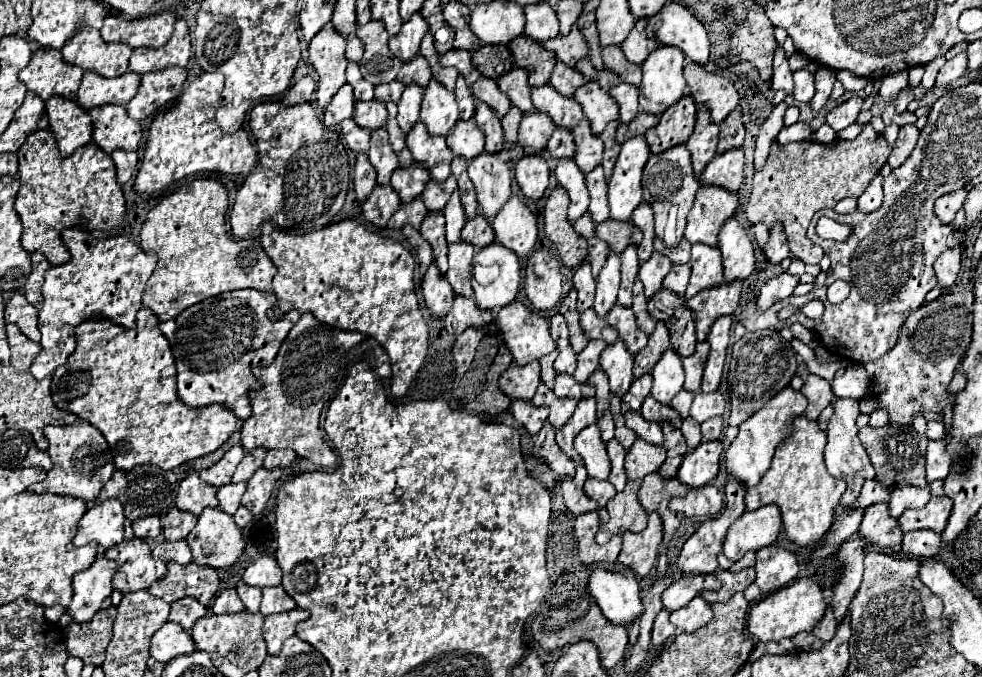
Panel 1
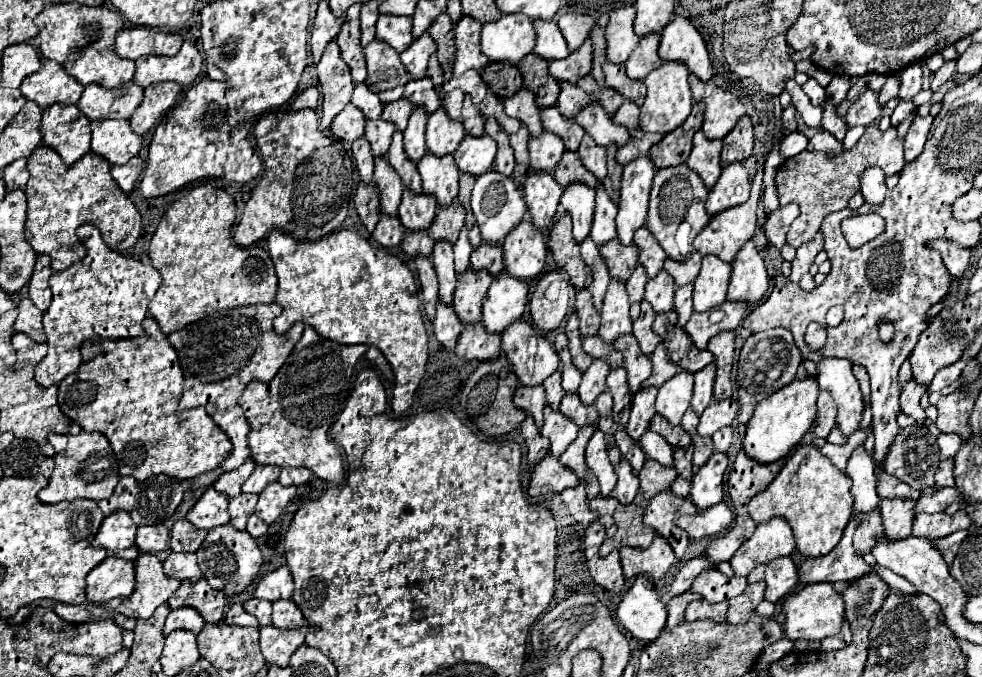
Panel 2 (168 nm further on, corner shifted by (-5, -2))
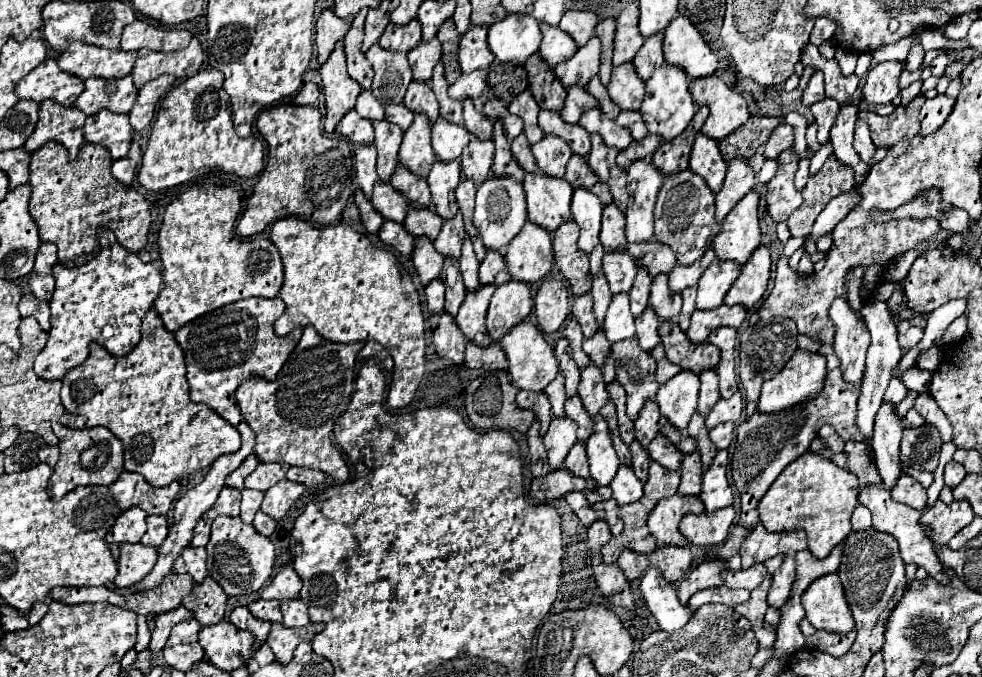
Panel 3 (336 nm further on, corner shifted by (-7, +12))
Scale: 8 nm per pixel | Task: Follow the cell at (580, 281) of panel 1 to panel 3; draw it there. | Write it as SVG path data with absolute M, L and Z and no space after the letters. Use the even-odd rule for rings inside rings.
M590 293L576 297L574 307L572 307L572 315L580 323L582 333L584 333L586 339L592 337L598 331L598 325L596 325L596 319L594 319L594 311L592 311L592 295Z

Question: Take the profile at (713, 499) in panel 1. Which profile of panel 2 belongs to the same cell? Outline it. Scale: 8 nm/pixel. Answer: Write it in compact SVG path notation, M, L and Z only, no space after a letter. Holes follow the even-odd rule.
M722 501L716 507L708 507L708 511L698 511L696 515L676 517L674 523L682 527L692 539L708 539L724 533L732 523L732 511Z

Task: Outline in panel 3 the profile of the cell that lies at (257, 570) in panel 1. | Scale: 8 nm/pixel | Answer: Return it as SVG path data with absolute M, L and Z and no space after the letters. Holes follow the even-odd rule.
M286 565L280 569L276 577L272 577L268 587L262 589L262 599L276 599L276 601L300 599L300 589L302 589L302 581L298 573L294 571L292 565Z

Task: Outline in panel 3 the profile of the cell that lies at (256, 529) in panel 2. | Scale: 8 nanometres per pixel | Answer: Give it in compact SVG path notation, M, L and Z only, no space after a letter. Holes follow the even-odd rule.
M258 511L258 513L256 513L256 519L254 519L254 529L256 529L260 535L270 537L270 535L274 533L274 529L276 529L276 521L274 521L272 517L268 517L266 513Z

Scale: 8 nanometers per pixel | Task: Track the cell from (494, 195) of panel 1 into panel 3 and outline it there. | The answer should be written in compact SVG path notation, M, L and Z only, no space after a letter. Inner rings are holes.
M488 177L476 193L476 211L474 211L474 227L478 229L478 235L482 237L482 243L490 251L500 251L506 247L522 229L522 225L528 221L526 215L526 197L522 183L510 179L510 177Z

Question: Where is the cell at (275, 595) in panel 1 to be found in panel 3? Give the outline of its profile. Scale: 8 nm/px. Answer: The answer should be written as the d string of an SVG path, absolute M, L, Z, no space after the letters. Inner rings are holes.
M300 599L282 601L282 615L284 615L282 625L286 627L306 627L310 623L308 607Z

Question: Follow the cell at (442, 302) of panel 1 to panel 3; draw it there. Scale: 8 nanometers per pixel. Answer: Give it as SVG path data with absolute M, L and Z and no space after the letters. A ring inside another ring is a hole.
M448 313L440 315L440 325L434 331L434 347L436 353L444 359L450 359L454 365L464 365L464 349L466 349L466 337L462 337L454 317Z

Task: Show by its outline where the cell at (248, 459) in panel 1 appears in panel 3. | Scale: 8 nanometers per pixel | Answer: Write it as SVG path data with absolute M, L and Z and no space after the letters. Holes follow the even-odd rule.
M260 463L256 467L254 473L250 473L244 481L244 485L248 489L258 489L258 491L268 491L272 485L276 485L278 481L286 479L288 473L288 465L282 463Z

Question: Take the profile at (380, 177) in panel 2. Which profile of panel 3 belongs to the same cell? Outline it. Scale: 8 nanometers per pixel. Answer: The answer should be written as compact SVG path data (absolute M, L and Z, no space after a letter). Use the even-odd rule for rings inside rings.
M376 181L374 185L374 195L372 195L372 205L374 209L388 221L402 223L406 219L408 211L408 201L400 197L398 191L394 191L392 185L384 185Z

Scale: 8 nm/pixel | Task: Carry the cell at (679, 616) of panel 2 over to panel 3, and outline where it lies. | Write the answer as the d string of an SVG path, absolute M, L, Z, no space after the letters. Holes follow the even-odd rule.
M708 559L704 563L700 563L696 569L692 569L686 579L680 581L678 585L678 597L682 603L688 603L688 599L702 589L708 587L720 587L724 585L722 579L722 571L728 569L726 561L718 561L718 559Z

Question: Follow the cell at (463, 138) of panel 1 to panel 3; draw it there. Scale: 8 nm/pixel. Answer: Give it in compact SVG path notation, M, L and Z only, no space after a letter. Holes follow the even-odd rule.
M472 139L460 159L460 167L462 167L464 177L472 179L476 185L486 181L486 177L490 177L492 157L494 157L494 141Z

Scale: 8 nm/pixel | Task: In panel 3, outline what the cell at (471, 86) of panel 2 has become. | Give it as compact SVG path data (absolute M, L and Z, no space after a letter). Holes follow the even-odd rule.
M474 71L468 75L460 75L460 79L448 89L448 95L456 101L472 99L474 107L482 111L484 103L492 97L490 87L486 85L486 71Z

